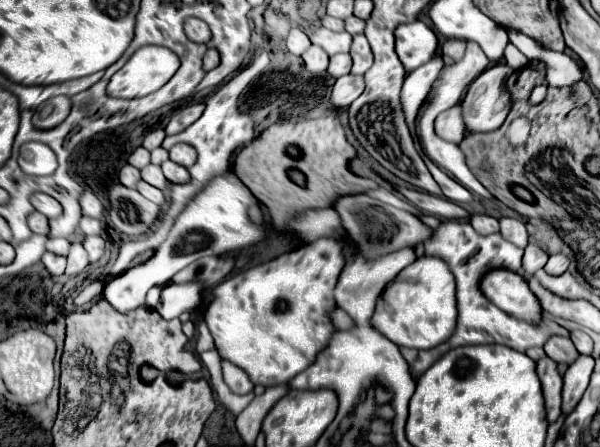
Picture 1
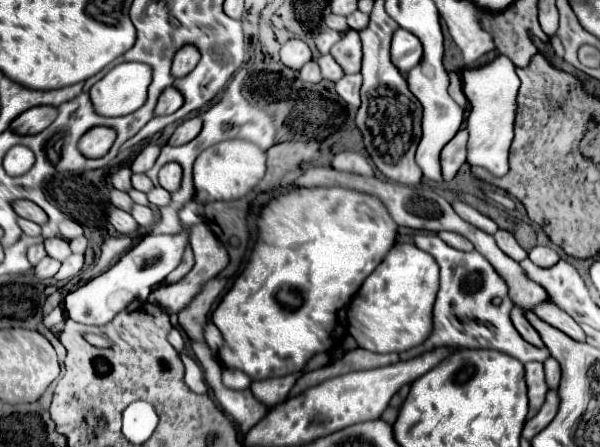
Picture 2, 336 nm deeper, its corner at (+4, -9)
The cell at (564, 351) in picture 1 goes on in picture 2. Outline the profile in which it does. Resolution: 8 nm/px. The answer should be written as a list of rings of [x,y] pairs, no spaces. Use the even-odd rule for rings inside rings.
[[[548,358],[544,362],[544,372],[546,372],[546,382],[548,382],[548,388],[558,388],[560,384],[560,364],[554,360],[554,358]]]

